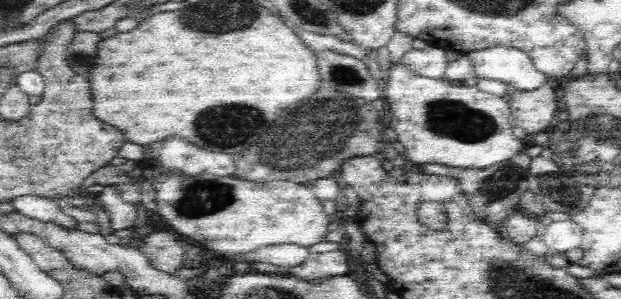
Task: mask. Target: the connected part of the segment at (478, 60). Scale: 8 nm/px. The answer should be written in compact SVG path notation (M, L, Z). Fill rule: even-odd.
M494 46L466 53L473 64L474 76L497 80L520 91L535 90L547 83L546 74L535 68L529 55L522 50Z

